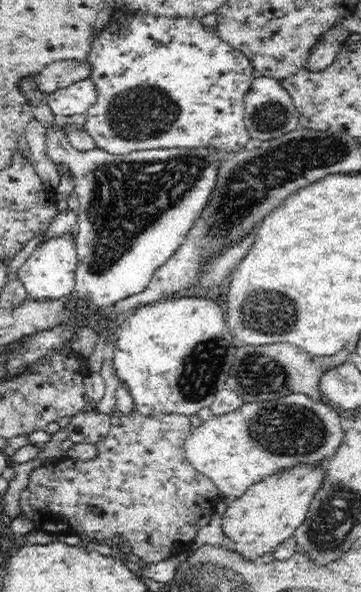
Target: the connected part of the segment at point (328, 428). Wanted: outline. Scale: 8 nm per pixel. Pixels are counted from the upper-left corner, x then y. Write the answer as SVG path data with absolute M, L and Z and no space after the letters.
M293 392L274 400L242 403L234 412L195 425L183 445L186 460L204 472L220 494L240 497L254 483L294 468L318 468L341 446L344 432L333 405Z

